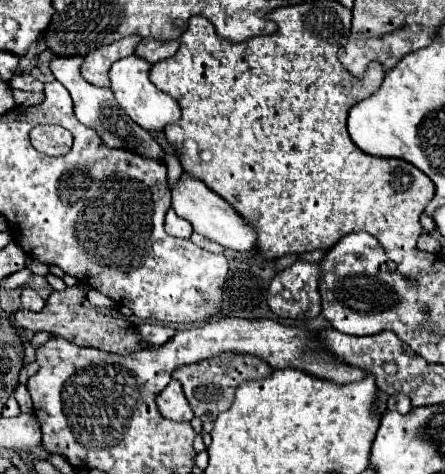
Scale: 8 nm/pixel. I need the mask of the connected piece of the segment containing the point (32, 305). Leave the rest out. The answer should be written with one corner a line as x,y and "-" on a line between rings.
24,289
22,291
22,307
28,311
42,311
44,309
44,299
32,291
32,289

